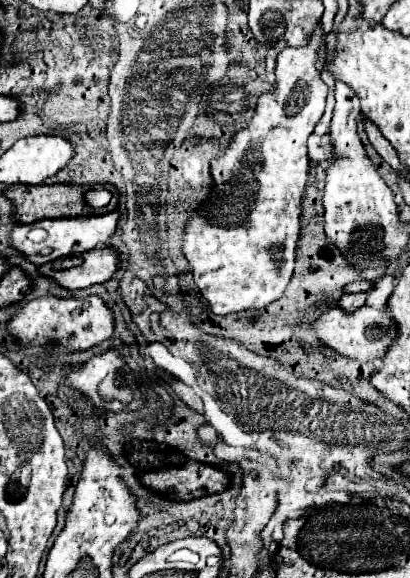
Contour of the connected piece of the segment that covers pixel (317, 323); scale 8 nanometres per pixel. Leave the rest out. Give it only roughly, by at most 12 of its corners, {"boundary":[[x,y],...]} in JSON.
{"boundary":[[333,307],[311,323],[321,345],[377,361],[393,341],[385,309]]}

